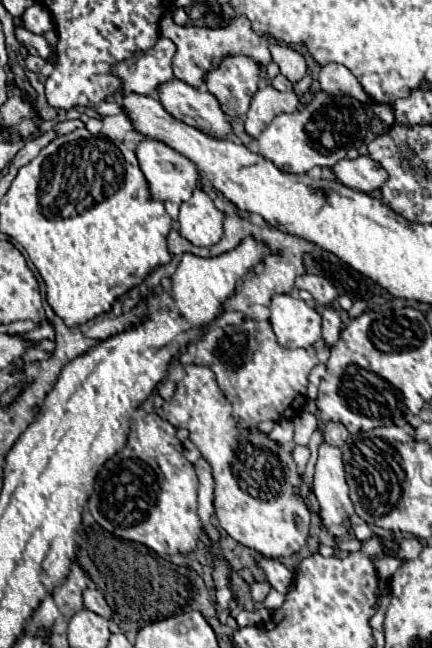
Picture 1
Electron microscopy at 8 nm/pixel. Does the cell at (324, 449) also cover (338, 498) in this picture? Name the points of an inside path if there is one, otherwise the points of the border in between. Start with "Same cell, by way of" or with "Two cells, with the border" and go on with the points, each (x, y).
Same cell, by way of (335, 478)

